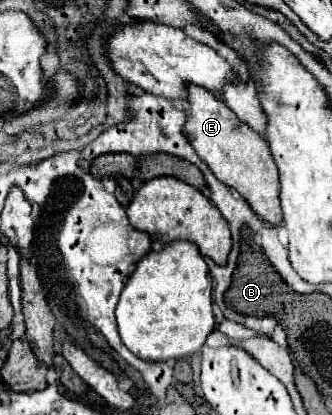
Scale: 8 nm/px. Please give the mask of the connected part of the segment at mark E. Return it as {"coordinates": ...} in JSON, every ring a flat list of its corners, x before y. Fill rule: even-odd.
{"coordinates":[[187,84,187,102,189,110,183,132,197,156,201,156,201,160,223,184,235,188,249,202,257,216,273,226,279,224,279,174,265,138,249,128,245,122,241,122,223,100,197,84]]}

